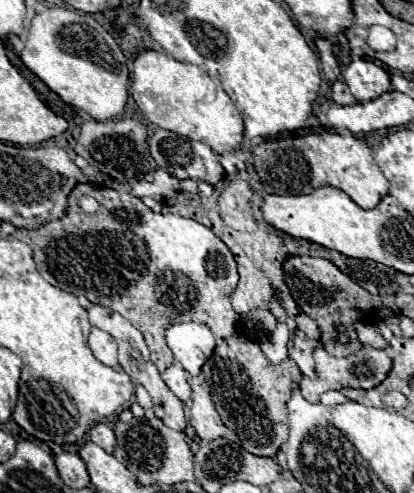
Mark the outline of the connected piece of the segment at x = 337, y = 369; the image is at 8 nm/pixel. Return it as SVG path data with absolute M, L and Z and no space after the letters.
M362 346L358 352L354 352L346 358L334 358L334 356L326 354L324 348L316 348L314 360L316 360L318 378L312 380L308 376L302 376L302 380L300 380L302 396L310 402L318 402L320 394L326 390L340 390L340 388L364 388L364 390L368 390L368 388L374 388L386 378L388 370L392 368L392 360L388 358L388 354L384 350L376 350L372 346Z

